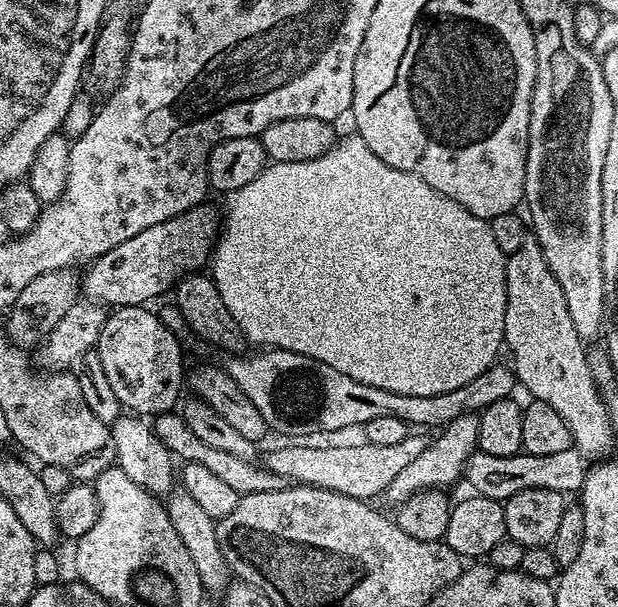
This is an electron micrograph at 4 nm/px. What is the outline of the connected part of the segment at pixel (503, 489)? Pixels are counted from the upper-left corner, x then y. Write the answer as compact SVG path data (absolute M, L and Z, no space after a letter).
M574 447L556 451L553 455L529 455L522 451L513 455L489 455L477 451L467 461L463 477L475 488L472 490L478 496L504 502L519 491L530 489L557 491L564 495L578 494L587 478L588 468L588 458Z

